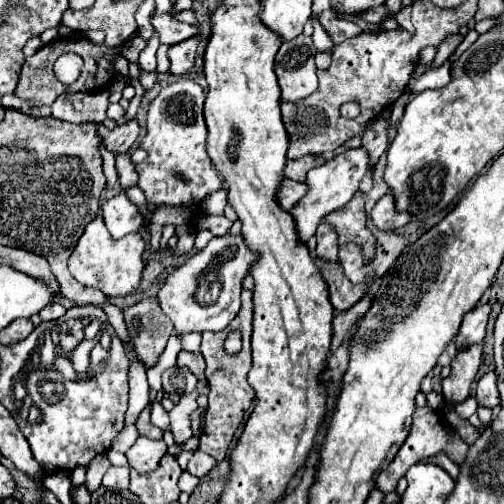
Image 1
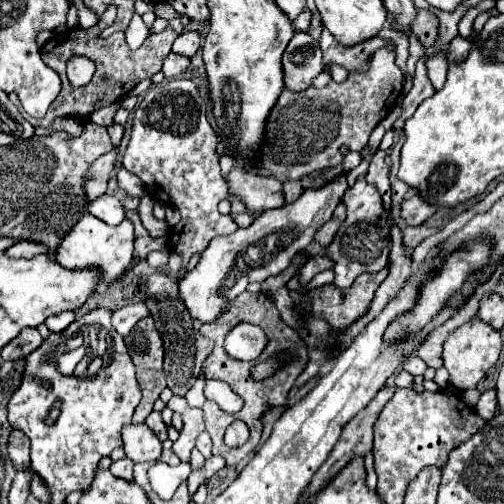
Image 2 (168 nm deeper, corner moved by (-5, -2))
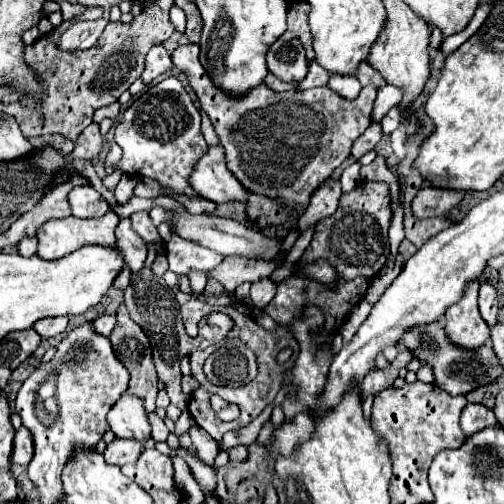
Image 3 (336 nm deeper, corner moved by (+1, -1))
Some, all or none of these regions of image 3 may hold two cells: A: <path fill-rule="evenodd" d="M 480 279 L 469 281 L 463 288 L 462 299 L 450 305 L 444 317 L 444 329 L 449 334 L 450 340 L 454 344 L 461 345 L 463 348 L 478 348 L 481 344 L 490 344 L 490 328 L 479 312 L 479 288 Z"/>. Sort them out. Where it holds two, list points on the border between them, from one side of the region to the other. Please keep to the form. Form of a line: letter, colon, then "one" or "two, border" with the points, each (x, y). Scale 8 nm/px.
A: one

